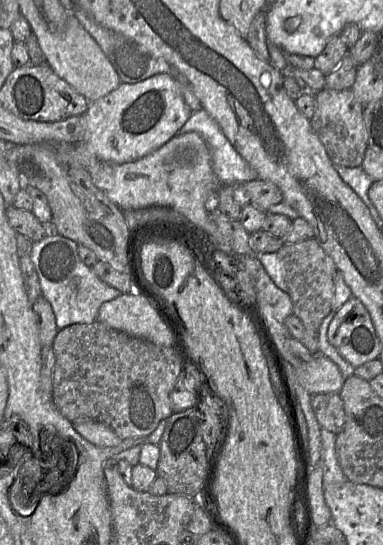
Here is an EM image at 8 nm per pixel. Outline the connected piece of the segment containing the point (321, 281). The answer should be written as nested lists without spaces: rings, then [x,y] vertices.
[[[315,238],[297,243],[284,244],[278,251],[285,270],[288,295],[292,301],[292,311],[305,327],[300,342],[313,354],[319,353],[319,328],[330,313],[334,297],[334,276],[336,266]]]

